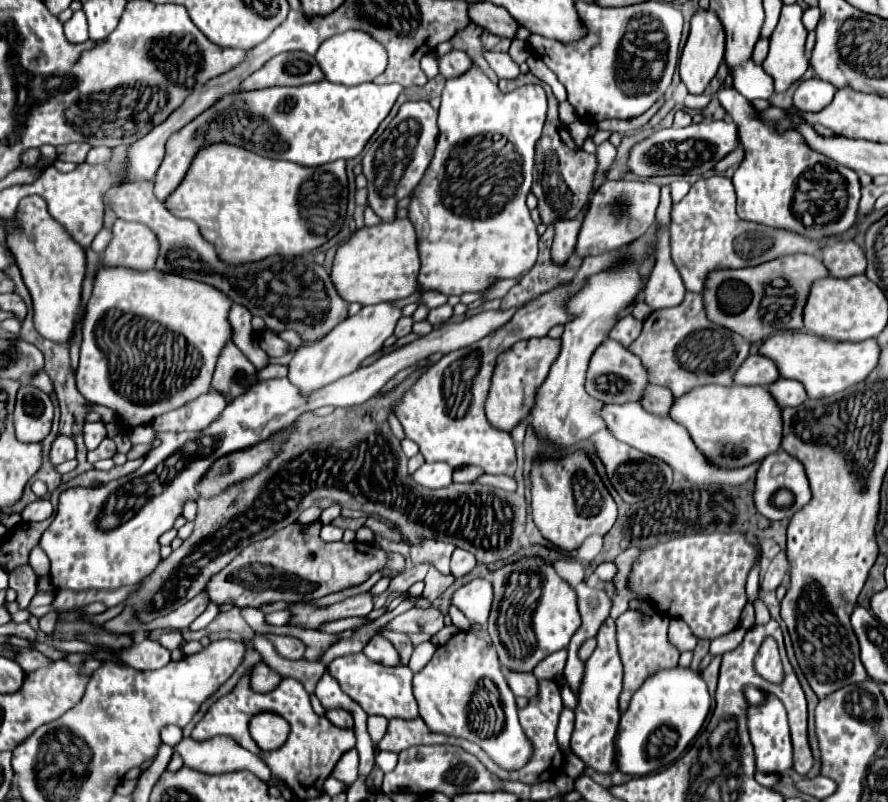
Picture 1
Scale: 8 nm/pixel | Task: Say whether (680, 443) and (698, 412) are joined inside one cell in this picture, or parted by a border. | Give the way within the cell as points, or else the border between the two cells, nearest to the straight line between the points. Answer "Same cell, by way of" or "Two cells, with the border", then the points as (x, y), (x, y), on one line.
Two cells, with the border (669, 417), (685, 426), (689, 431), (690, 437), (693, 439), (694, 445), (697, 445), (697, 448), (714, 465), (721, 466), (722, 469), (729, 469)

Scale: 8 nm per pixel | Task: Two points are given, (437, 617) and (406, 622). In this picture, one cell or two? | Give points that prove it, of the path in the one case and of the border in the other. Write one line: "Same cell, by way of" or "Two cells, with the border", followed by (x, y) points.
Same cell, by way of (420, 616)

